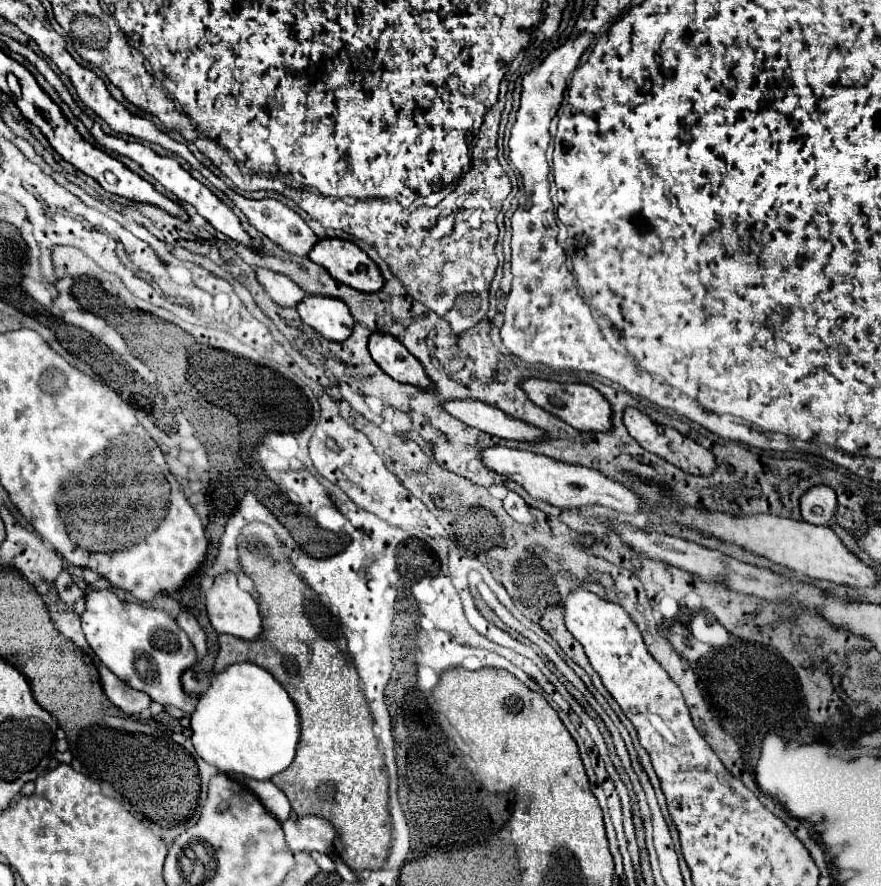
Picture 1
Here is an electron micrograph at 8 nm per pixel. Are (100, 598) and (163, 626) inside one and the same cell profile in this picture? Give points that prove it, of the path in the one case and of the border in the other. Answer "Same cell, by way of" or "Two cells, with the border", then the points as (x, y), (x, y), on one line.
Same cell, by way of (135, 633)

